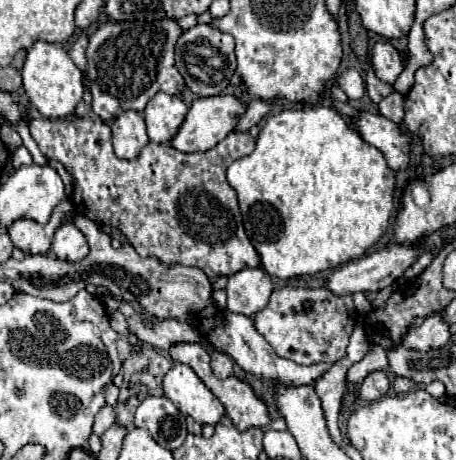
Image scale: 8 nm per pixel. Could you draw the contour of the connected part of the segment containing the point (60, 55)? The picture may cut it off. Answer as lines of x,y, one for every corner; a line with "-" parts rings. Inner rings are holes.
37,41
29,51
23,65
23,89
31,105
47,119
65,119
75,113
77,103
83,97
83,79
69,53
59,43

